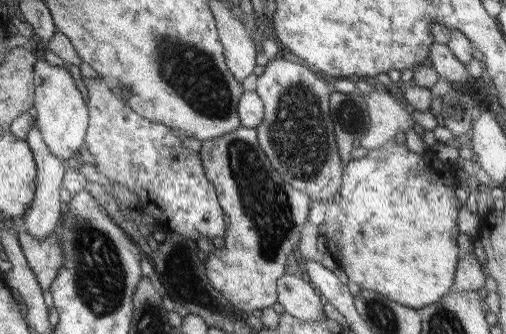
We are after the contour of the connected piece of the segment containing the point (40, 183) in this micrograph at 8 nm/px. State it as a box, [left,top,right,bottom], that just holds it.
[18,108,65,239]

